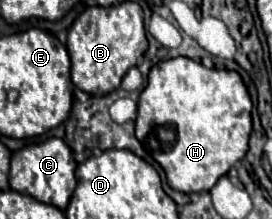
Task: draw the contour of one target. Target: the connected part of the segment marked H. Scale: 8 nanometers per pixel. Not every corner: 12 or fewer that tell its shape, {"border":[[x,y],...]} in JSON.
{"border":[[152,66],[136,138],[184,194],[248,150],[234,70]]}

